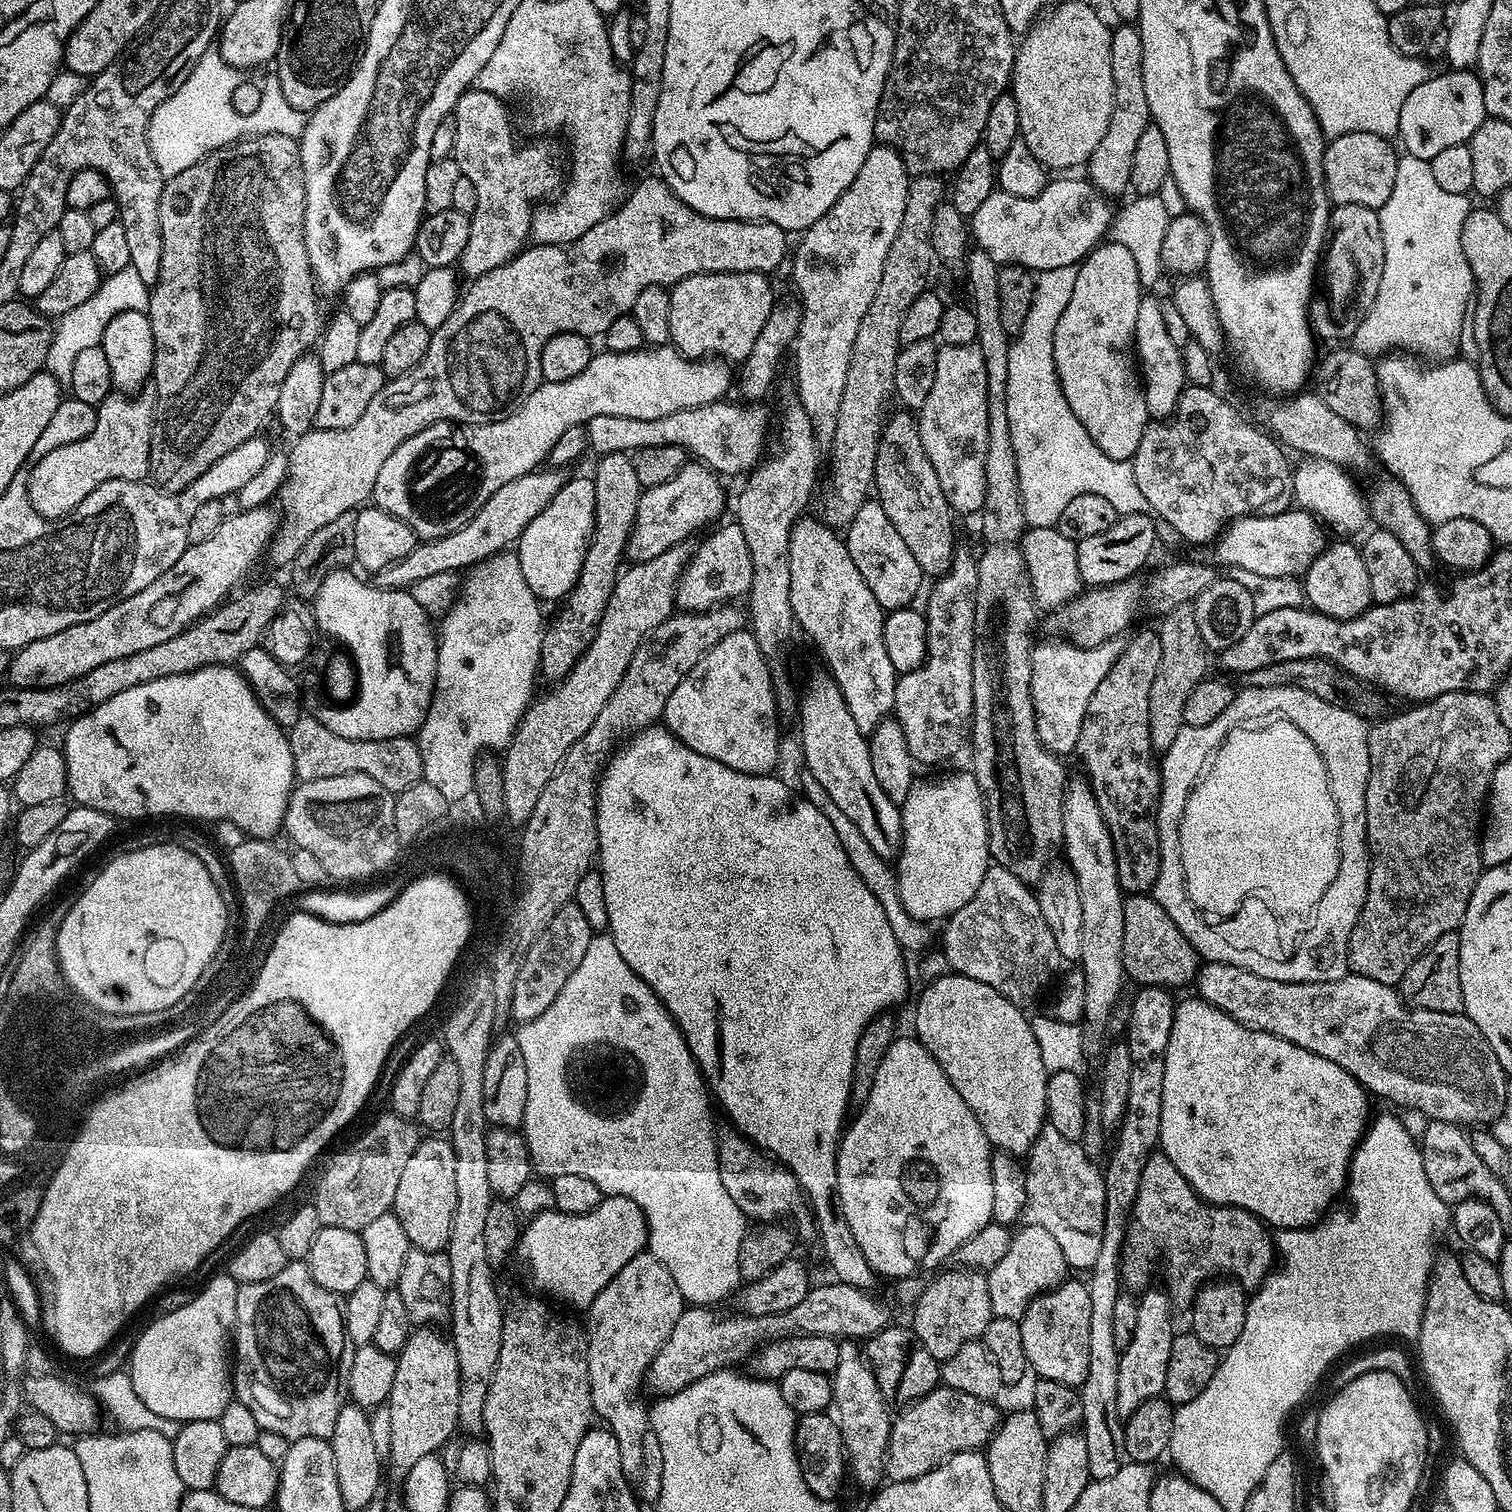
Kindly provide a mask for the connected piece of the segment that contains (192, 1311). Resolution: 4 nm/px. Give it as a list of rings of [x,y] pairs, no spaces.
[[[216,1274],[189,1304],[160,1316],[132,1348],[134,1391],[147,1409],[165,1418],[219,1420],[228,1401],[233,1399],[234,1384],[230,1379],[230,1341],[236,1326],[235,1278]]]

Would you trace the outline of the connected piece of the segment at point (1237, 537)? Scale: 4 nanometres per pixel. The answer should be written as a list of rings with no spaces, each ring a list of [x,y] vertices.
[[[1289,510],[1273,516],[1243,516],[1232,521],[1215,541],[1215,563],[1222,564],[1225,569],[1242,567],[1263,577],[1300,578],[1326,547],[1323,531],[1320,521],[1303,510]]]

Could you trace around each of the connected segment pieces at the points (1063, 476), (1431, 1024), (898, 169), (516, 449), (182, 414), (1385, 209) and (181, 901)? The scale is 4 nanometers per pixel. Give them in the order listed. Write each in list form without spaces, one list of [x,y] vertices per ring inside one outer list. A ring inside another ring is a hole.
[[[1075,264],[1058,266],[1058,270],[1046,270],[1036,276],[1034,302],[1030,302],[1026,322],[1010,346],[1006,374],[1006,418],[1010,418],[1014,458],[1018,458],[1018,486],[1022,494],[1024,522],[1028,528],[1055,528],[1058,518],[1062,518],[1062,509],[1072,499],[1078,498],[1078,494],[1102,494],[1102,498],[1107,498],[1114,505],[1117,517],[1149,511],[1146,497],[1142,495],[1142,490],[1138,490],[1131,463],[1115,460],[1098,450],[1094,438],[1086,434],[1086,426],[1074,418],[1074,410],[1070,410],[1070,402],[1066,402],[1066,394],[1062,394],[1062,386],[1058,382],[1054,366],[1054,332],[1058,327],[1058,318],[1062,318],[1062,310],[1066,310],[1070,302],[1070,294],[1074,294],[1076,269]]]
[[[1208,962],[1201,967],[1194,988],[1200,991],[1197,992],[1199,999],[1230,1014],[1230,1018],[1242,1026],[1286,1038],[1286,1042],[1294,1042],[1294,1046],[1302,1046],[1302,1050],[1330,1058],[1330,1062],[1342,1066],[1342,1070],[1349,1072],[1373,1097],[1381,1096],[1400,1108],[1413,1108],[1428,1120],[1461,1126],[1488,1126],[1500,1117],[1506,1106],[1510,1078],[1505,1074],[1502,1062],[1498,1062],[1498,1054],[1490,1050],[1490,1042],[1486,1042],[1482,1030],[1474,1026],[1472,1019],[1454,1012],[1410,1010],[1393,985],[1355,974],[1334,982],[1291,984],[1262,978],[1257,972],[1239,966]]]
[[[877,143],[866,154],[866,162],[862,162],[862,170],[858,170],[858,178],[850,182],[850,186],[799,237],[800,245],[795,245],[791,253],[792,279],[796,284],[796,292],[800,310],[800,329],[796,335],[794,353],[796,352],[796,392],[798,403],[806,410],[812,423],[812,432],[816,435],[816,443],[821,449],[832,447],[834,432],[838,426],[838,406],[842,406],[842,390],[846,390],[846,370],[850,370],[850,354],[854,350],[854,338],[858,338],[858,326],[870,310],[870,302],[874,302],[874,294],[878,294],[878,285],[882,283],[882,270],[886,266],[886,254],[890,254],[890,246],[894,242],[894,234],[898,234],[898,226],[902,226],[902,214],[906,214],[906,194],[910,183],[910,173],[902,162],[902,158],[890,146]]]
[[[652,346],[639,352],[609,352],[607,350],[593,355],[590,366],[578,374],[578,378],[566,378],[566,382],[541,382],[533,392],[520,401],[520,407],[508,417],[507,420],[499,420],[492,427],[498,432],[498,444],[492,438],[492,452],[498,456],[492,456],[492,468],[485,469],[483,456],[474,447],[472,440],[473,425],[443,423],[443,435],[437,436],[436,440],[429,441],[424,448],[412,459],[408,465],[408,472],[402,474],[402,446],[386,458],[382,470],[378,473],[378,482],[374,482],[374,490],[371,499],[375,507],[394,514],[402,522],[406,522],[415,530],[417,537],[425,540],[433,540],[439,536],[450,534],[458,530],[458,526],[466,526],[474,514],[506,482],[514,482],[522,474],[533,471],[537,466],[543,465],[548,458],[548,452],[566,434],[566,430],[577,426],[587,425],[590,418],[610,414],[622,418],[666,418],[666,414],[674,414],[678,410],[690,410],[698,406],[714,404],[717,400],[725,399],[729,394],[728,387],[733,387],[734,372],[727,363],[716,358],[703,360],[688,360],[677,348],[671,346]]]
[[[262,134],[261,136],[245,136],[244,139],[228,144],[202,157],[190,170],[182,170],[182,174],[167,177],[162,190],[162,198],[158,206],[160,229],[162,230],[162,266],[158,270],[158,278],[151,285],[149,306],[147,309],[150,326],[154,330],[154,367],[150,382],[156,387],[156,419],[152,424],[152,441],[150,442],[150,462],[148,470],[151,483],[166,492],[180,492],[190,482],[202,478],[218,458],[230,454],[234,446],[242,446],[252,436],[261,431],[260,427],[269,419],[273,419],[278,398],[282,394],[282,382],[286,382],[286,374],[290,374],[290,366],[298,362],[298,358],[309,351],[308,348],[317,343],[326,323],[320,317],[321,293],[316,287],[316,279],[312,277],[310,258],[306,252],[304,237],[304,211],[306,210],[306,190],[302,174],[302,158],[297,137],[282,134]]]
[[[1404,154],[1398,159],[1398,174],[1394,176],[1394,190],[1380,209],[1384,265],[1382,282],[1374,298],[1374,306],[1362,318],[1350,344],[1364,356],[1380,358],[1393,350],[1403,350],[1429,361],[1451,361],[1460,352],[1463,318],[1473,294],[1470,262],[1462,250],[1462,230],[1470,211],[1468,196],[1449,194],[1438,186],[1428,161]]]
[[[154,844],[148,848],[132,848],[125,856],[120,856],[117,860],[112,860],[92,881],[88,884],[88,889],[77,898],[72,904],[72,909],[59,921],[59,928],[56,934],[56,960],[60,965],[60,972],[64,976],[65,982],[72,992],[81,1000],[95,1008],[97,1012],[103,1012],[109,1018],[115,1016],[140,1016],[143,1012],[155,1014],[173,1005],[181,993],[193,980],[197,978],[197,973],[205,967],[204,961],[210,960],[216,943],[220,940],[220,933],[224,927],[224,907],[220,903],[220,898],[216,895],[216,889],[212,887],[212,881],[205,872],[202,862],[194,858],[194,854],[188,850],[179,848],[176,844]]]

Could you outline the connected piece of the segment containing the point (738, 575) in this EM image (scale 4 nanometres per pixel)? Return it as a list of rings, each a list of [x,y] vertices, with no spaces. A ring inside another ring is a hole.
[[[721,523],[712,530],[717,532],[709,531],[709,536],[700,545],[695,545],[692,557],[676,584],[677,609],[686,612],[705,612],[722,604],[739,601],[739,596],[740,599],[747,597],[752,581],[750,550],[746,550],[746,534],[742,534],[739,523],[731,523]]]

